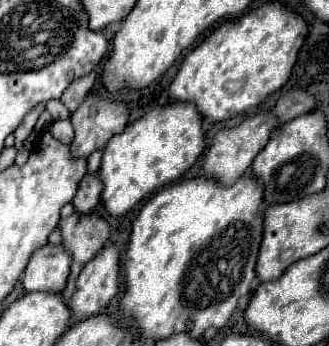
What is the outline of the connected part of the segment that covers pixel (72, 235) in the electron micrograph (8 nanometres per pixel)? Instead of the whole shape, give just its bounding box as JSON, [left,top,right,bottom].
[58,212,110,304]

